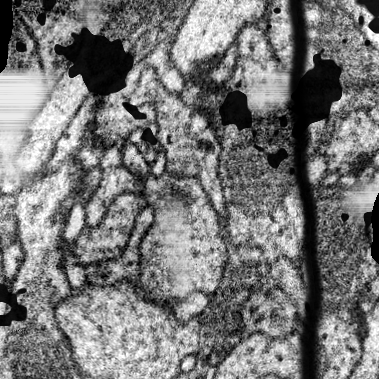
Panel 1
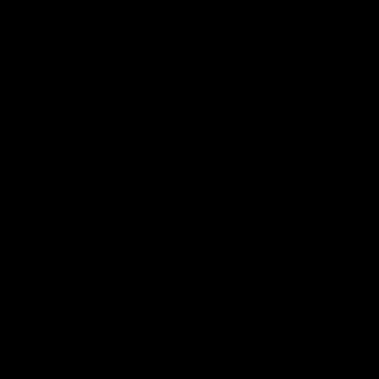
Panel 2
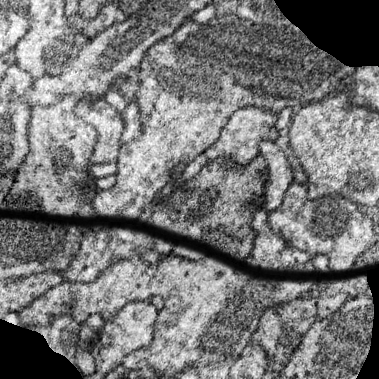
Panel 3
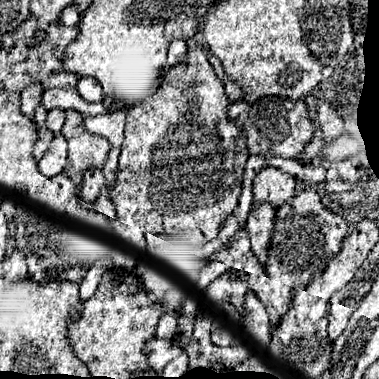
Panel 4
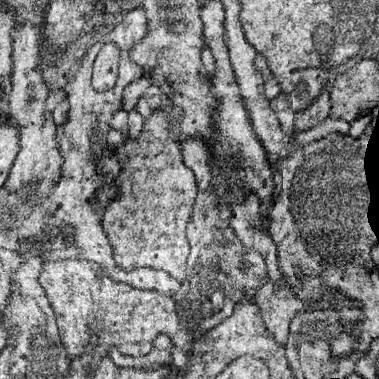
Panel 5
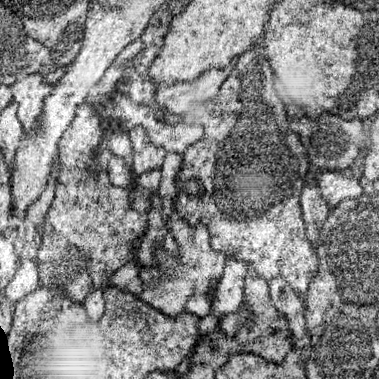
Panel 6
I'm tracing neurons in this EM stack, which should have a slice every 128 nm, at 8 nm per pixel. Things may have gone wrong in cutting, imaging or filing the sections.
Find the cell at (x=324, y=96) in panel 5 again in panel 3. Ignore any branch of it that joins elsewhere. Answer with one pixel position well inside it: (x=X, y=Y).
(x=212, y=307)

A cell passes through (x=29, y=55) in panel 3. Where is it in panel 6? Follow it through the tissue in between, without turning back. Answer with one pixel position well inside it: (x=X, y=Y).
(x=8, y=130)

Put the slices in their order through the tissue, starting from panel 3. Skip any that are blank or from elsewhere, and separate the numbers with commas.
3, 4, 6, 1, 5

